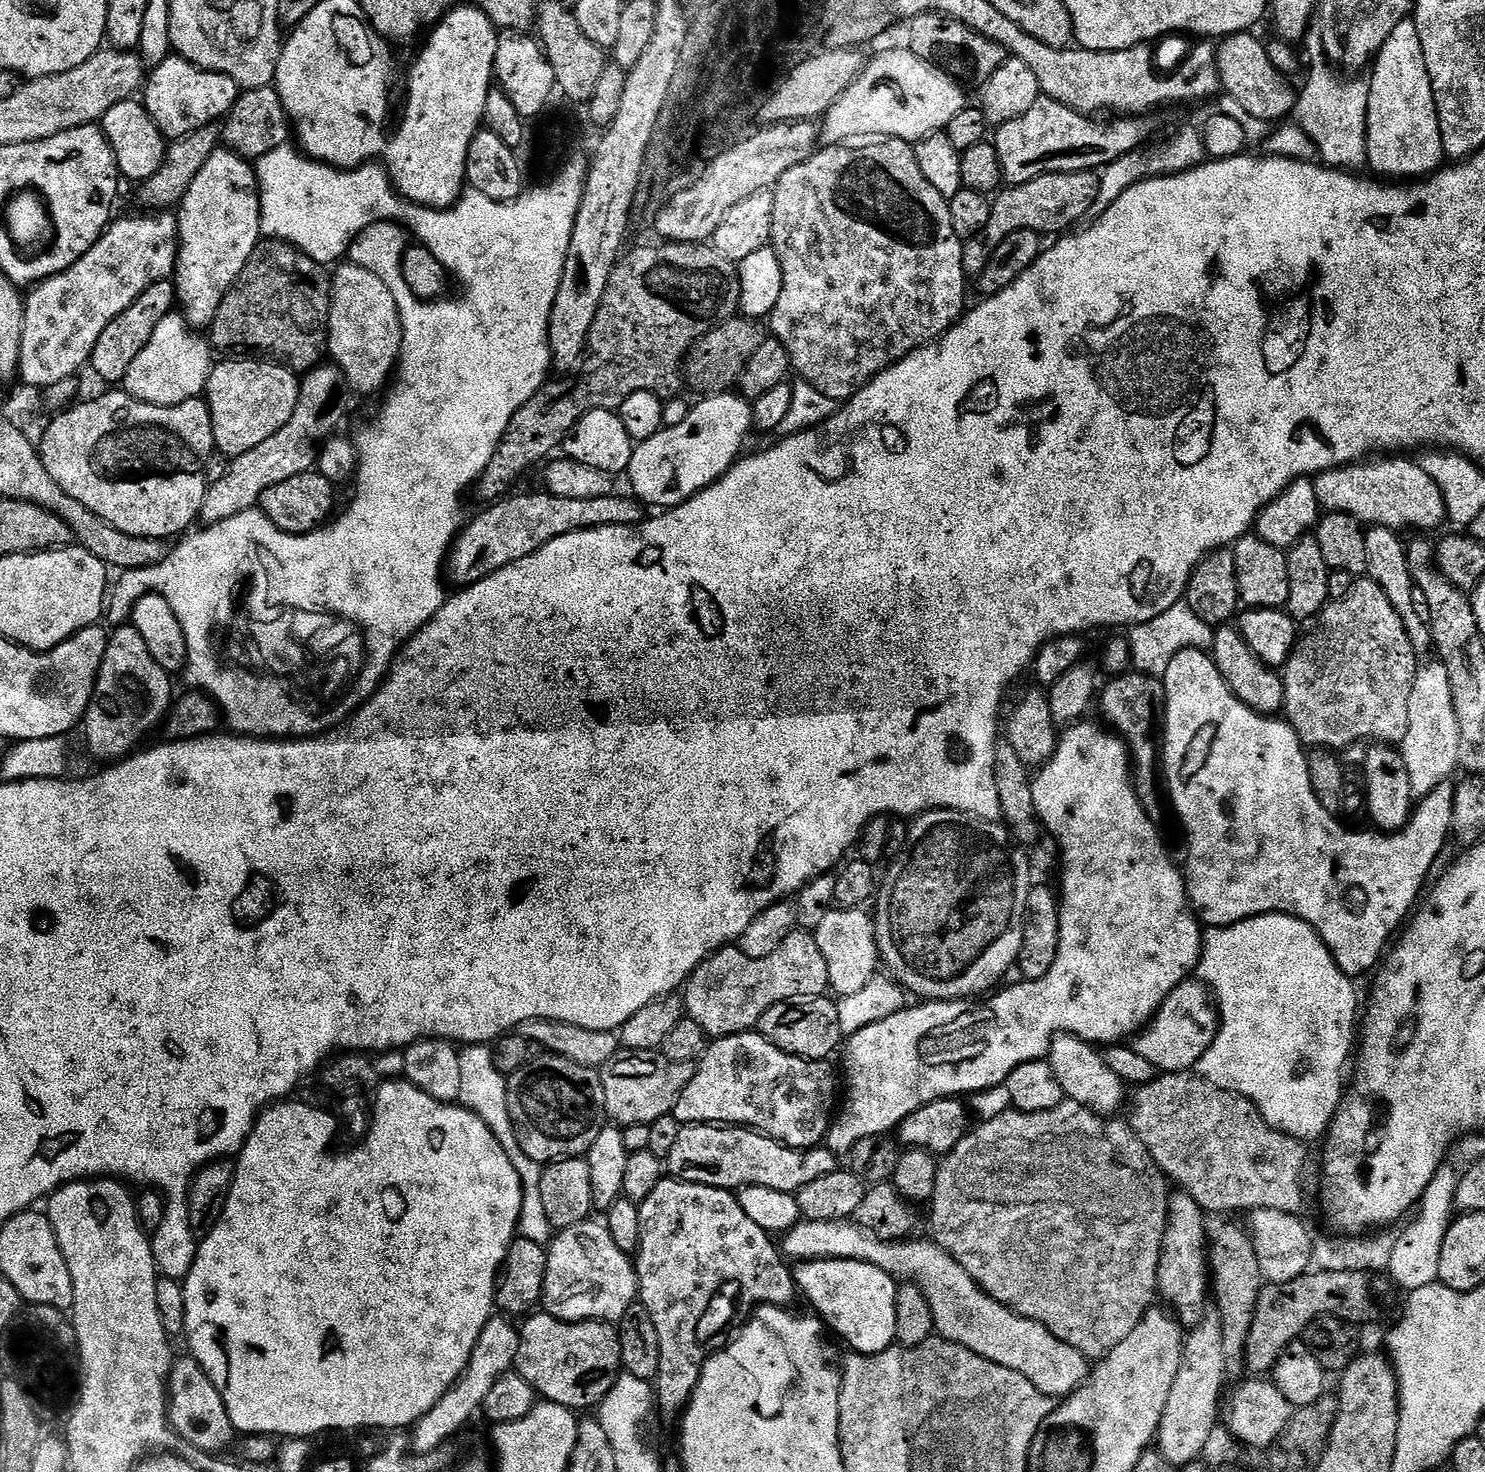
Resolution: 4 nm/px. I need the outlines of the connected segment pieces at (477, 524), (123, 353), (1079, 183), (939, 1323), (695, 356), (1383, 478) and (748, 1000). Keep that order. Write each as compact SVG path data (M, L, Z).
M546 490L528 492L525 496L509 494L503 500L489 503L485 512L480 512L476 517L469 519L460 529L460 535L452 544L446 557L446 580L452 586L467 586L494 574L494 570L502 570L502 566L510 566L510 562L518 562L518 558L526 558L546 542L554 542L554 538L562 538L562 534L574 534L587 528L605 528L606 526L634 526L641 524L646 519L646 508L641 501L631 495L619 496L613 494L602 498L558 498Z
M171 279L163 280L150 286L150 290L143 292L129 308L122 310L122 314L118 314L118 318L114 318L114 322L110 322L110 326L106 326L106 330L102 330L102 338L98 338L92 351L90 368L93 368L108 383L105 385L116 386L123 381L130 362L134 362L142 346L150 342L150 334L154 334L154 326L158 326L158 322L162 322L162 318L176 307L175 283Z
M1095 171L1091 172L1047 172L1030 182L1022 182L1004 186L995 193L990 210L990 222L986 222L986 230L980 232L972 240L964 241L962 266L965 277L975 278L986 270L986 262L994 254L994 250L1010 234L1018 230L1034 230L1041 234L1056 232L1064 234L1069 231L1071 224L1076 224L1087 217L1094 198L1098 196L1100 177Z
M804 1220L796 1223L788 1232L783 1233L782 1252L792 1262L814 1259L861 1260L880 1267L897 1282L919 1284L922 1294L926 1294L926 1298L930 1302L930 1310L936 1323L935 1331L939 1335L950 1342L958 1342L962 1346L966 1346L966 1350L974 1350L974 1354L978 1354L990 1362L998 1362L998 1366L1006 1366L1006 1370L1018 1370L1018 1374L1030 1378L1030 1382L1034 1382L1034 1386L1038 1386L1038 1390L1042 1390L1042 1394L1063 1398L1071 1392L1075 1392L1088 1379L1090 1361L1087 1356L1074 1350L1074 1346L1066 1346L1066 1342L1054 1338L1054 1334L1050 1334L1050 1330L1046 1330L1046 1326L1042 1326L1030 1318L1022 1318L1011 1312L1006 1306L994 1302L994 1298L987 1296L974 1282L974 1278L970 1278L970 1274L966 1274L966 1270L962 1270L962 1266L958 1266L958 1262L954 1262L954 1258L936 1243L929 1242L927 1239L925 1239L926 1241L916 1239L897 1240L887 1244L874 1239L868 1232L863 1232L852 1220Z
M737 314L723 320L716 328L708 333L693 346L687 354L684 362L684 378L687 387L700 392L704 396L714 396L721 392L732 392L739 385L742 370L746 370L746 362L756 351L758 346L766 338L766 328L759 319L749 318L743 314Z
M1376 458L1371 462L1357 462L1346 464L1342 468L1331 468L1329 472L1322 472L1314 480L1314 494L1318 494L1318 502L1325 513L1345 512L1358 518L1365 526L1389 528L1391 532L1407 533L1407 528L1413 528L1413 533L1428 534L1431 528L1449 519L1447 504L1443 500L1442 490L1423 470L1423 466L1416 460L1400 460L1404 458Z
M793 930L766 958L746 958L738 946L725 946L713 952L684 981L682 999L687 1019L698 1022L709 1038L751 1032L762 1014L778 1002L803 996L823 996L829 991L826 958L818 950L815 935L808 930Z

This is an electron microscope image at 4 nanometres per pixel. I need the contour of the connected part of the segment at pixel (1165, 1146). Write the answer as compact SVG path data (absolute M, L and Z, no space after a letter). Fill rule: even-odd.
M1195 1071L1186 1072L1166 1072L1157 1075L1156 1079L1151 1080L1149 1084L1141 1084L1135 1089L1136 1092L1131 1093L1130 1107L1127 1109L1127 1123L1131 1124L1134 1134L1138 1134L1138 1138L1142 1142L1142 1146L1146 1146L1146 1150L1150 1150L1150 1158L1154 1158L1154 1162L1162 1169L1164 1175L1179 1191L1190 1194L1190 1198L1194 1198L1194 1202L1198 1202L1198 1206L1204 1208L1205 1213L1212 1212L1244 1212L1243 1214L1251 1214L1254 1210L1261 1208L1262 1210L1282 1210L1283 1212L1299 1213L1300 1208L1300 1167L1304 1164L1304 1148L1305 1145L1301 1141L1295 1140L1293 1136L1282 1134L1278 1130L1274 1130L1274 1126L1270 1126L1266 1122L1266 1118L1262 1118L1262 1114L1254 1106L1254 1102L1250 1102L1245 1096L1239 1096L1236 1092L1230 1090L1222 1090L1218 1086L1214 1086L1210 1082L1206 1082Z

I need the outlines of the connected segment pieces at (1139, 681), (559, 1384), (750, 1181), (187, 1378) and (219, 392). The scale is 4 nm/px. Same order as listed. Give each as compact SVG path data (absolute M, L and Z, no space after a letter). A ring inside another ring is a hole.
M1135 670L1125 671L1123 674L1116 674L1111 677L1112 681L1108 685L1103 685L1102 691L1098 696L1098 708L1104 715L1103 723L1115 735L1119 736L1124 742L1124 747L1128 750L1130 757L1130 775L1132 787L1136 790L1136 797L1142 806L1142 810L1154 822L1160 822L1166 812L1166 796L1162 791L1162 733L1164 731L1164 710L1168 707L1166 690L1164 689L1163 679L1159 676L1147 676Z
M543 1310L529 1315L523 1323L519 1325L520 1341L514 1370L536 1391L537 1397L573 1410L595 1409L599 1406L606 1394L610 1394L614 1382L622 1375L624 1366L617 1325L607 1320L559 1320Z
M689 1124L681 1127L678 1139L666 1157L666 1172L669 1177L684 1180L687 1184L701 1184L711 1188L740 1190L752 1186L770 1187L772 1190L795 1193L806 1182L822 1178L822 1174L837 1171L838 1157L827 1146L814 1148L788 1148L772 1140L764 1133L743 1126L717 1126L714 1124Z
M191 1355L177 1359L168 1376L168 1422L172 1431L178 1433L186 1442L198 1446L198 1450L213 1454L227 1453L227 1448L237 1439L236 1427L226 1414L226 1402L218 1394L218 1386L210 1382L206 1370Z
M224 358L221 362L213 363L212 373L208 379L206 399L212 429L214 430L215 451L235 458L254 450L254 446L262 446L266 438L274 438L286 422L294 414L294 406L298 406L300 397L301 377L290 368L283 368L281 364L269 364L266 360L254 360L251 358Z

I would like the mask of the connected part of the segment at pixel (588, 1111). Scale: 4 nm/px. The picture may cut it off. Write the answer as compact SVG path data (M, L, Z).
M541 1054L530 1066L507 1077L509 1114L512 1119L517 1140L522 1150L541 1166L547 1166L556 1160L570 1160L583 1157L592 1147L601 1128L606 1124L604 1110L604 1091L599 1071L595 1068L578 1066L561 1056Z

